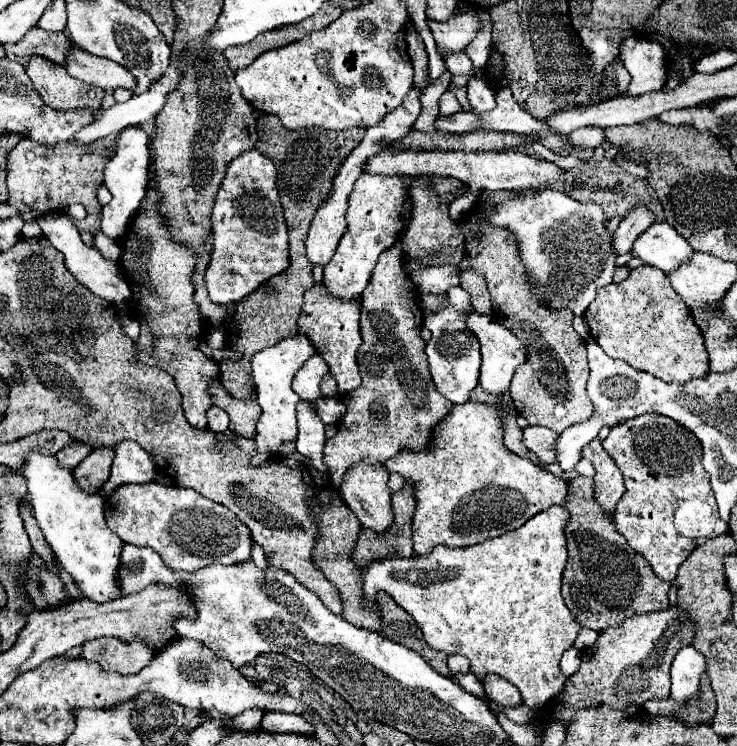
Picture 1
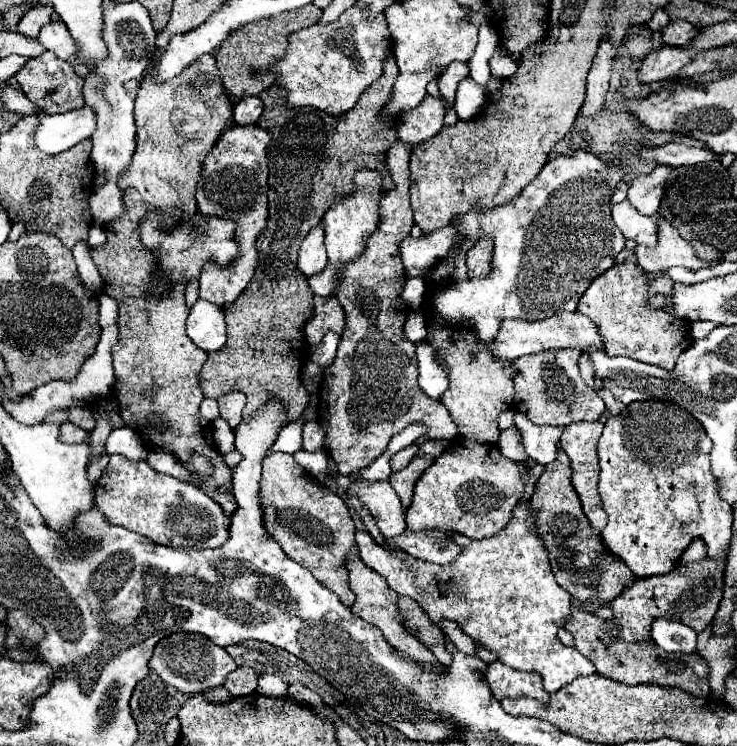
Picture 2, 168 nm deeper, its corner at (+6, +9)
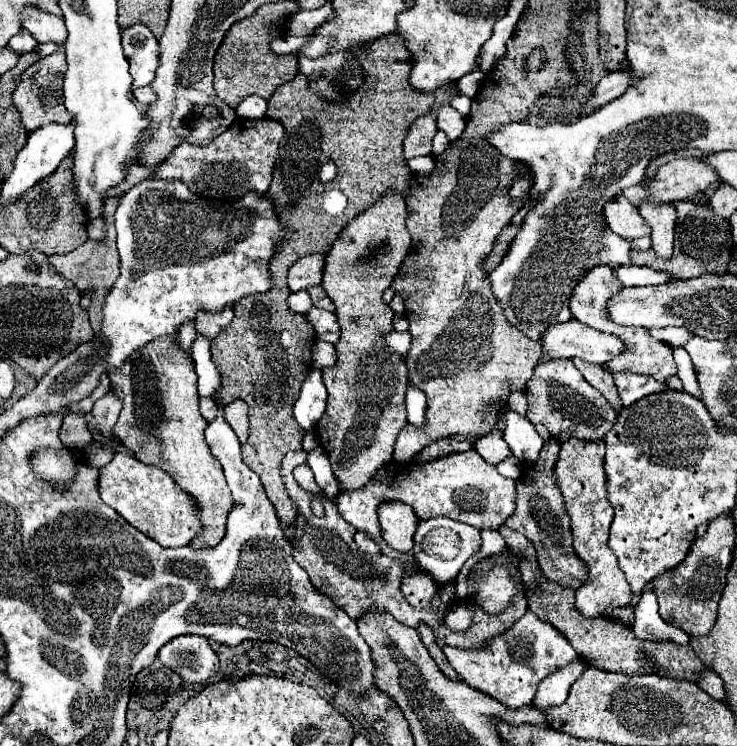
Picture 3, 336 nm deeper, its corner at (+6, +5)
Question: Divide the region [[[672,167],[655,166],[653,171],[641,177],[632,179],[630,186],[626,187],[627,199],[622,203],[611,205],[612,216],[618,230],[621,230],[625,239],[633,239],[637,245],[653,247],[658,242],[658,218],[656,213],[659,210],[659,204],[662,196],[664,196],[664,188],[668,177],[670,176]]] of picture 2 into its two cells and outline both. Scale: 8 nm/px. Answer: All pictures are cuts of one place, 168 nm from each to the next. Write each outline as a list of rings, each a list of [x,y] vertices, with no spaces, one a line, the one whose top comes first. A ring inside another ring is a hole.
[[[658,165],[649,174],[632,179],[630,186],[626,187],[626,201],[637,211],[656,216],[671,171],[672,167]]]
[[[629,201],[611,205],[612,216],[625,239],[633,239],[637,245],[653,247],[658,242],[658,218],[637,211]]]

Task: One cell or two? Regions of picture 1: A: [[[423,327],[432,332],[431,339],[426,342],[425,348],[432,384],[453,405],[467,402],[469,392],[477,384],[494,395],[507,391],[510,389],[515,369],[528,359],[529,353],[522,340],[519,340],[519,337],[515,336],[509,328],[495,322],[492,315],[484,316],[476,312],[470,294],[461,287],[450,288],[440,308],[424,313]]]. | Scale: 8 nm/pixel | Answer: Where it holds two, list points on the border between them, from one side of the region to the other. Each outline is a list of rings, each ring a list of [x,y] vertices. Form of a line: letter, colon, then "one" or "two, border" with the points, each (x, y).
A: two, border (475, 311), (465, 318), (465, 324), (479, 342), (481, 363), (479, 366), (478, 383)

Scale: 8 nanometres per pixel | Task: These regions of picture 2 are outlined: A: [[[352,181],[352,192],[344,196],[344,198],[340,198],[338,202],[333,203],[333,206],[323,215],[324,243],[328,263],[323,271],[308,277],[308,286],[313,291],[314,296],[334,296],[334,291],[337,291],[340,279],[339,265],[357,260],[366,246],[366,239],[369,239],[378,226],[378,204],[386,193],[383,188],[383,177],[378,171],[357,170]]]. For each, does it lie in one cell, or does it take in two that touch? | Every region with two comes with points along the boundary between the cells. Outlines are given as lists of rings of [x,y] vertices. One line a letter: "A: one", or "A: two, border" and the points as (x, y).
A: one

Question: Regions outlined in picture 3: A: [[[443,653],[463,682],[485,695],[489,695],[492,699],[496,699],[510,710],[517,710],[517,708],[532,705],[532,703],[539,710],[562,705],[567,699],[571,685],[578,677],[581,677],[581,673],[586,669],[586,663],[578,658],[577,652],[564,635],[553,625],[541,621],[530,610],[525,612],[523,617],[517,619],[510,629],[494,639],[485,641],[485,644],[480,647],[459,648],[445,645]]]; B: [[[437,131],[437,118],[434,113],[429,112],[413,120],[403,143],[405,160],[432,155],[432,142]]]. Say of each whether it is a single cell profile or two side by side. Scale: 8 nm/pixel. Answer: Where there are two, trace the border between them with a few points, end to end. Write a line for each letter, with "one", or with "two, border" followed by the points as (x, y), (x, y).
A: two, border (577, 658), (575, 657), (569, 663), (548, 674), (537, 685), (534, 703)
B: one

